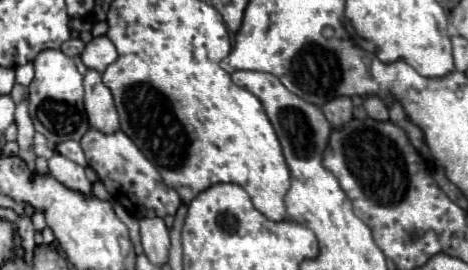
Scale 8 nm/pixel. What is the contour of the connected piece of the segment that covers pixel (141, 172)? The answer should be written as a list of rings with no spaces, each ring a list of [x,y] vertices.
[[[89,130],[81,138],[81,148],[85,152],[87,164],[97,172],[99,180],[105,184],[107,192],[113,200],[117,200],[133,218],[165,218],[173,216],[181,204],[181,198],[173,188],[169,188],[157,168],[141,154],[141,150],[131,142],[131,138],[123,132],[103,134],[99,130]]]

